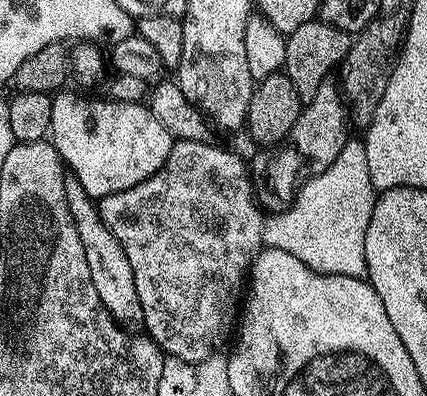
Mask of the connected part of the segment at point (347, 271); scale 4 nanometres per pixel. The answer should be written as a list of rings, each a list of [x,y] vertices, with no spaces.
[[[359,139],[344,143],[342,154],[310,182],[300,187],[296,201],[285,212],[269,215],[264,222],[264,248],[286,250],[298,262],[306,262],[316,272],[365,279],[366,226],[374,214],[378,190],[370,182],[366,150]]]

